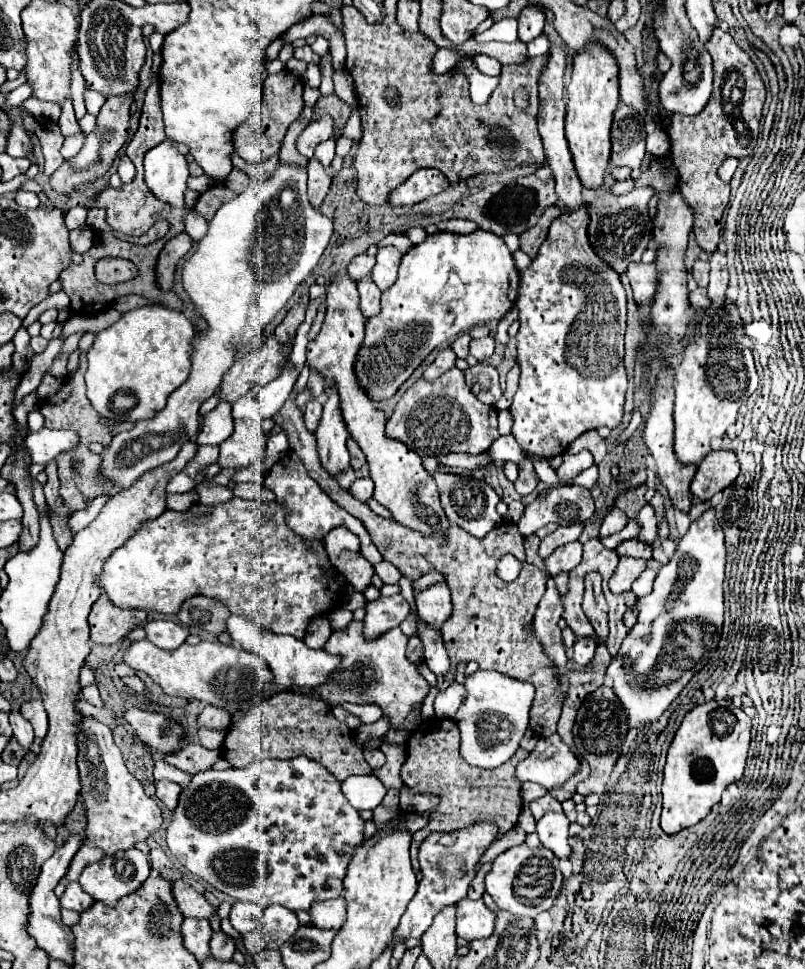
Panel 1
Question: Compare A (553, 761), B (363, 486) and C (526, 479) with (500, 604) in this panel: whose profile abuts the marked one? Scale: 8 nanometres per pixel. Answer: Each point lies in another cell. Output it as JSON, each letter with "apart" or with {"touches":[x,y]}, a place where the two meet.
{"A":{"touches":[548,735]},"B":{"touches":[356,498]},"C":"apart"}

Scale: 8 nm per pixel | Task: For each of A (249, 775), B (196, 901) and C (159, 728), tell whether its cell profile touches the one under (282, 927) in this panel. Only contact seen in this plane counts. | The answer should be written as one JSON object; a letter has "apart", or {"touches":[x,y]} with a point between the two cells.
{"A":{"touches":[282,905]},"B":"apart","C":"apart"}

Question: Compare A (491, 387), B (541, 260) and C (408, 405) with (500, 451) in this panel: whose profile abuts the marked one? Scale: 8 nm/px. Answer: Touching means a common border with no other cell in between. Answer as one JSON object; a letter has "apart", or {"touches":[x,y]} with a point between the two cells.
{"A":"apart","B":{"touches":[518,444]},"C":{"touches":[492,443]}}

